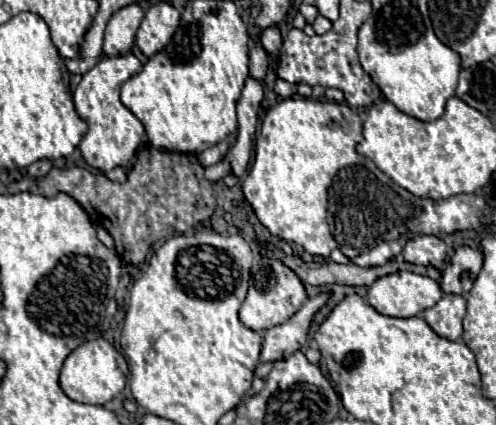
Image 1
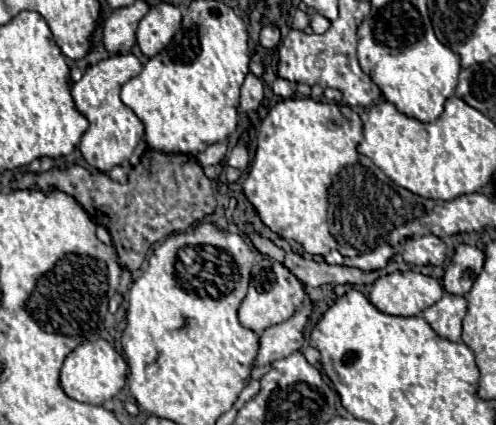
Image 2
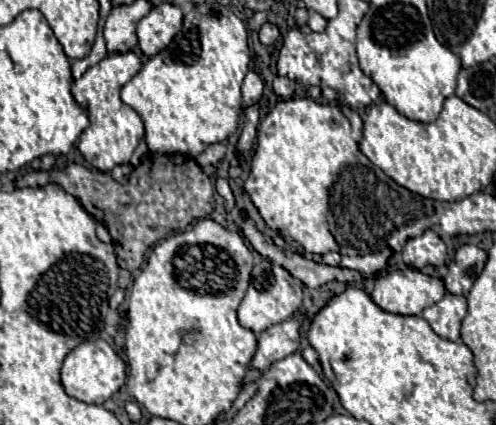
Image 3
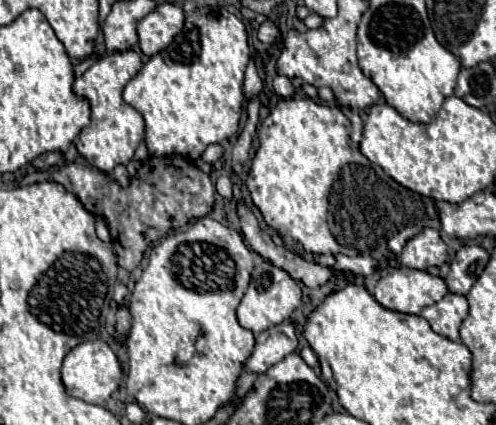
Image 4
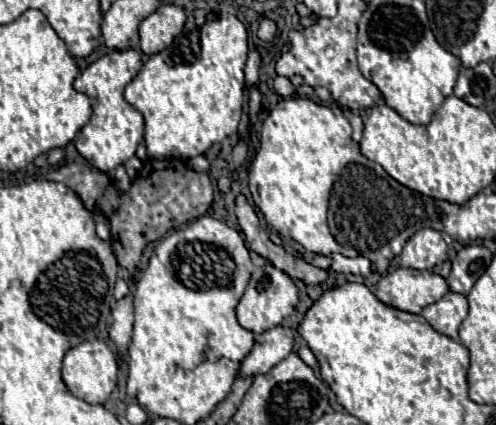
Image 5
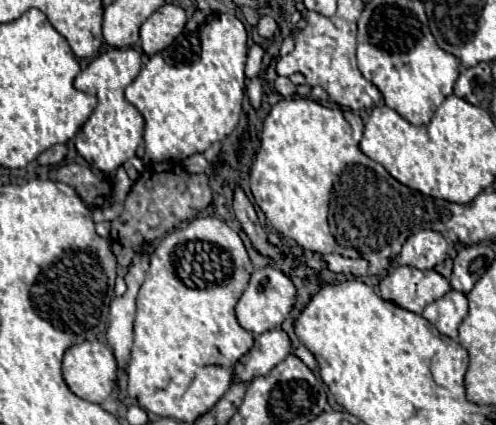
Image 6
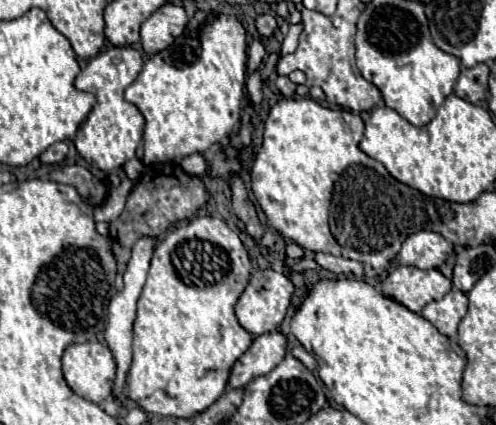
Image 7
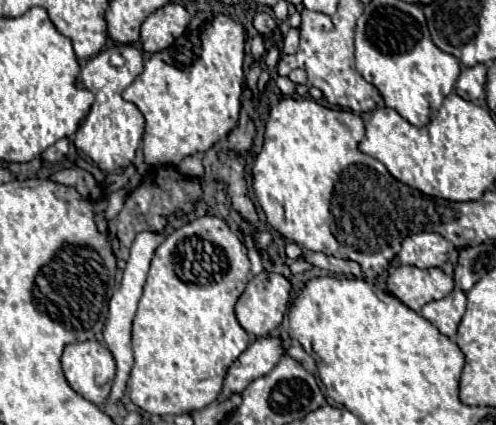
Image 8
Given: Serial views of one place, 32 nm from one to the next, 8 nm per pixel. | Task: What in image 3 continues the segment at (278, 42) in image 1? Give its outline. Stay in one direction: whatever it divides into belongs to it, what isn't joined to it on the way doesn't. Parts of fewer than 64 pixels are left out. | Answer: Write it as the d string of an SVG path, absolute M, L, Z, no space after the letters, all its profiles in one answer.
M266 22L266 24L262 24L262 28L260 28L260 32L258 32L258 38L260 38L260 42L262 44L274 44L276 40L278 40L278 36L280 36L280 32L278 32L278 28L274 26L274 24L270 24L270 22Z

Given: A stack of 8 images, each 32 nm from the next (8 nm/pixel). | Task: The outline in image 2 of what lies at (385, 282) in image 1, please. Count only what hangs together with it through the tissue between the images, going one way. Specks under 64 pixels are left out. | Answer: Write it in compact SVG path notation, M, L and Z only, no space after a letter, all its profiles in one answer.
M392 272L380 276L370 292L372 304L394 316L420 316L422 310L436 304L444 294L436 278L418 272Z

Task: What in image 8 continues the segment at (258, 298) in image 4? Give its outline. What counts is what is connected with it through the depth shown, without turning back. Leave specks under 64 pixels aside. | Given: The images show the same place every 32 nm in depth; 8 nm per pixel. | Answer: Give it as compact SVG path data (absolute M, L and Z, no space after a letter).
M262 272L258 276L254 276L244 294L238 298L236 302L236 318L240 322L240 326L256 336L256 338L262 338L262 336L268 336L272 330L276 330L284 318L284 312L288 310L288 302L290 302L290 282L282 276L282 274L274 274L274 272Z

